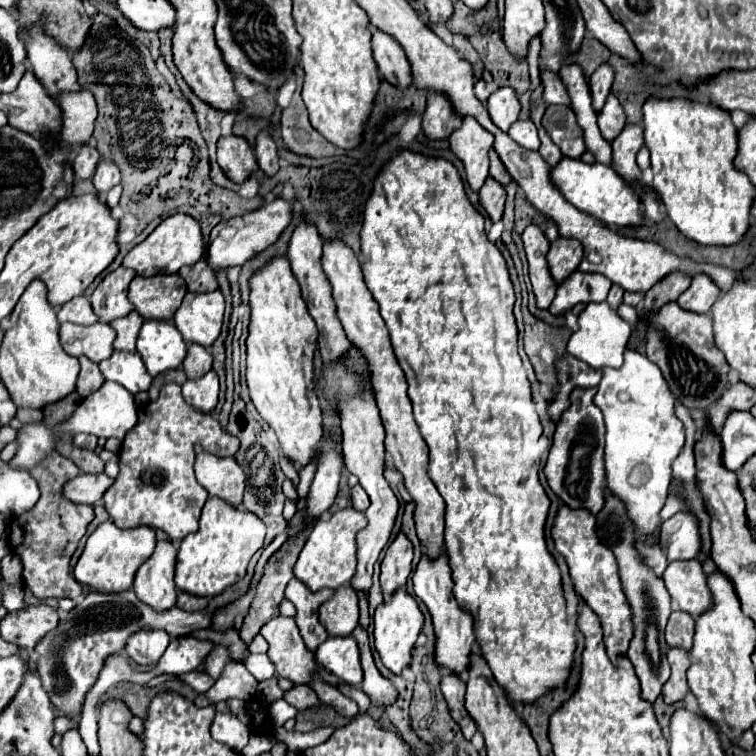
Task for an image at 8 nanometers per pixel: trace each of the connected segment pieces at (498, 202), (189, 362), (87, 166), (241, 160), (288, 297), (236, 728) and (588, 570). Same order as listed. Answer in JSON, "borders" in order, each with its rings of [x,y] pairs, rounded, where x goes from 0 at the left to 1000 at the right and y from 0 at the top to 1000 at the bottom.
{"borders":[[[[646,235],[646,238],[640,241],[640,246],[635,249],[632,259],[635,259],[635,270],[638,270],[640,278],[646,280],[648,291],[651,291],[651,294],[659,294],[659,291],[664,288],[667,265],[669,265],[667,249],[664,249],[659,241],[653,241],[651,235]]],[[[251,455],[249,458],[249,468],[241,479],[241,489],[246,492],[249,500],[265,500],[270,497],[275,489],[280,487],[280,468],[278,463],[262,458],[262,455]]],[[[106,193],[101,206],[95,209],[95,225],[103,238],[116,238],[124,233],[127,217],[132,212],[132,204],[124,193]]],[[[315,180],[291,183],[288,217],[291,217],[294,228],[312,243],[320,243],[341,225],[341,217],[339,217],[331,190]]],[[[362,341],[331,368],[331,410],[331,442],[325,450],[331,526],[344,550],[365,571],[376,603],[392,619],[402,619],[418,603],[429,577],[413,481],[421,458],[421,434],[397,392],[397,378],[381,341]]],[[[286,942],[286,955],[280,955],[278,968],[288,981],[304,987],[312,995],[317,995],[331,976],[331,966],[320,960],[317,952],[304,942]]],[[[741,669],[733,696],[730,696],[730,712],[735,728],[749,738],[754,762],[759,767],[762,786],[786,807],[786,812],[794,817],[796,833],[799,833],[799,852],[804,860],[804,868],[810,876],[815,876],[817,868],[828,868],[831,852],[839,841],[839,825],[836,825],[836,807],[831,799],[831,791],[823,780],[817,743],[807,725],[796,720],[796,714],[788,706],[786,683],[778,675],[757,675],[749,669]]]]}

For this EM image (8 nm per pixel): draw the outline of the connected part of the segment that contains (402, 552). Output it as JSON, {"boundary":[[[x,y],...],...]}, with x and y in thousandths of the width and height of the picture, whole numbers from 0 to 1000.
{"boundary":[[[529,704],[513,722],[505,741],[503,772],[511,794],[521,786],[524,778],[537,772],[542,754],[545,754],[545,717]]]}

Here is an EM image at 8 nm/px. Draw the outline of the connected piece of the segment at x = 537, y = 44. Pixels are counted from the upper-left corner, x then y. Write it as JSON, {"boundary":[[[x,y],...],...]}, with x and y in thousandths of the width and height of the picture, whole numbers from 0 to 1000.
{"boundary":[[[714,48],[705,50],[700,58],[697,82],[700,85],[701,119],[705,122],[714,111],[713,70],[716,63]]]}

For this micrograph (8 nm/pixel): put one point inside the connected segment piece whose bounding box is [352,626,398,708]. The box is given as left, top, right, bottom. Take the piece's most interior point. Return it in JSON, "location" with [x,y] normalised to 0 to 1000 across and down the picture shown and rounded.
{"location":[505,915]}

